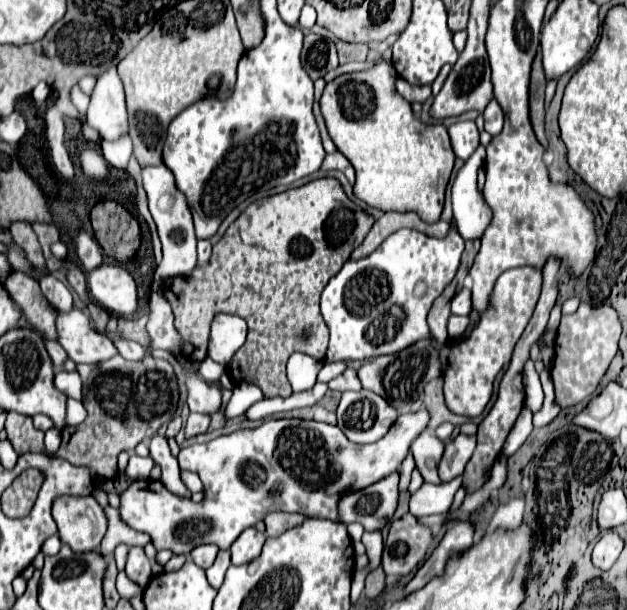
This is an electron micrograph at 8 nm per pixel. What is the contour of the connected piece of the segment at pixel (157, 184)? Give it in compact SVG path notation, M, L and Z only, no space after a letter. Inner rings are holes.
M165 164L143 168L143 186L149 196L149 212L157 224L159 238L163 244L163 260L155 270L155 278L159 282L163 282L167 278L191 274L191 270L197 264L197 236L195 236L193 216L187 206L185 194L179 192L179 188L175 186L173 174L171 174L171 170L167 170Z

